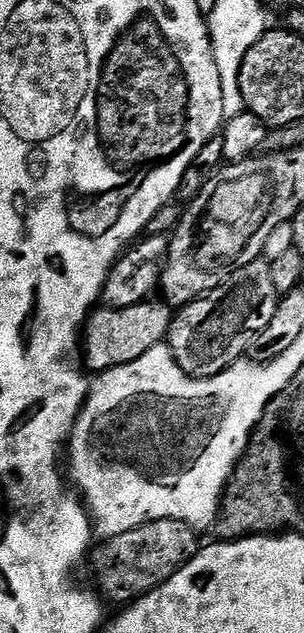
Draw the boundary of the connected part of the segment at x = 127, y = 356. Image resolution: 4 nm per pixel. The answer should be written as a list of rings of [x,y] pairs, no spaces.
[[[153,302],[136,303],[130,307],[106,306],[105,311],[97,309],[90,314],[83,328],[84,366],[90,372],[110,371],[113,367],[139,361],[139,357],[143,357],[147,349],[155,349],[155,345],[168,340],[174,312],[164,302]]]

